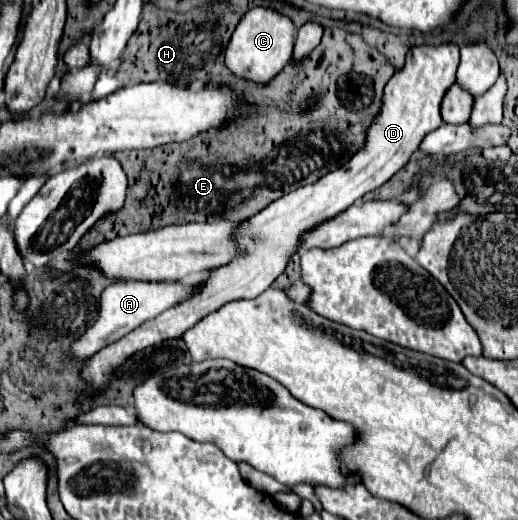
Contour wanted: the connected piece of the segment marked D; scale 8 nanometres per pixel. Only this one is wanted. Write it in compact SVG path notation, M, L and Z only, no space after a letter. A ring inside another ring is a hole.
M446 44L446 46L414 46L408 56L406 56L406 64L402 70L398 70L392 80L386 84L384 88L384 96L382 96L382 106L380 106L380 112L378 116L372 120L372 124L368 126L366 130L366 140L364 140L364 146L340 168L328 172L324 178L320 178L318 182L310 184L310 186L302 186L302 188L296 188L294 192L278 198L276 202L272 202L270 206L266 206L262 212L258 212L256 216L252 216L250 220L246 220L240 228L240 234L236 234L236 242L238 242L238 248L240 252L246 252L238 258L234 258L228 266L224 268L218 268L218 270L212 270L210 278L206 278L206 284L202 288L200 294L196 294L194 298L182 302L182 304L176 304L174 308L162 312L160 316L156 316L154 320L148 320L144 322L142 326L138 326L136 330L132 330L130 334L126 334L124 338L120 338L118 342L102 348L100 352L96 352L92 356L92 360L88 360L88 366L84 366L84 378L90 382L92 388L96 390L102 390L110 372L124 364L124 360L128 356L132 356L134 352L140 352L148 346L154 346L162 340L170 340L170 338L178 338L182 336L190 326L194 326L196 322L200 322L204 316L208 316L210 312L214 312L216 308L224 306L226 302L232 302L232 300L242 300L242 298L256 298L260 296L264 290L270 288L270 284L284 272L284 266L288 264L288 258L298 250L298 238L314 228L316 224L324 222L324 220L330 220L334 218L338 212L346 210L348 206L352 206L356 200L360 200L364 194L380 188L386 180L390 180L398 170L402 170L410 156L418 150L422 138L430 132L430 130L436 130L440 124L442 124L442 118L440 118L440 102L444 98L444 94L448 92L448 88L456 82L456 68L458 68L458 46L454 44Z

